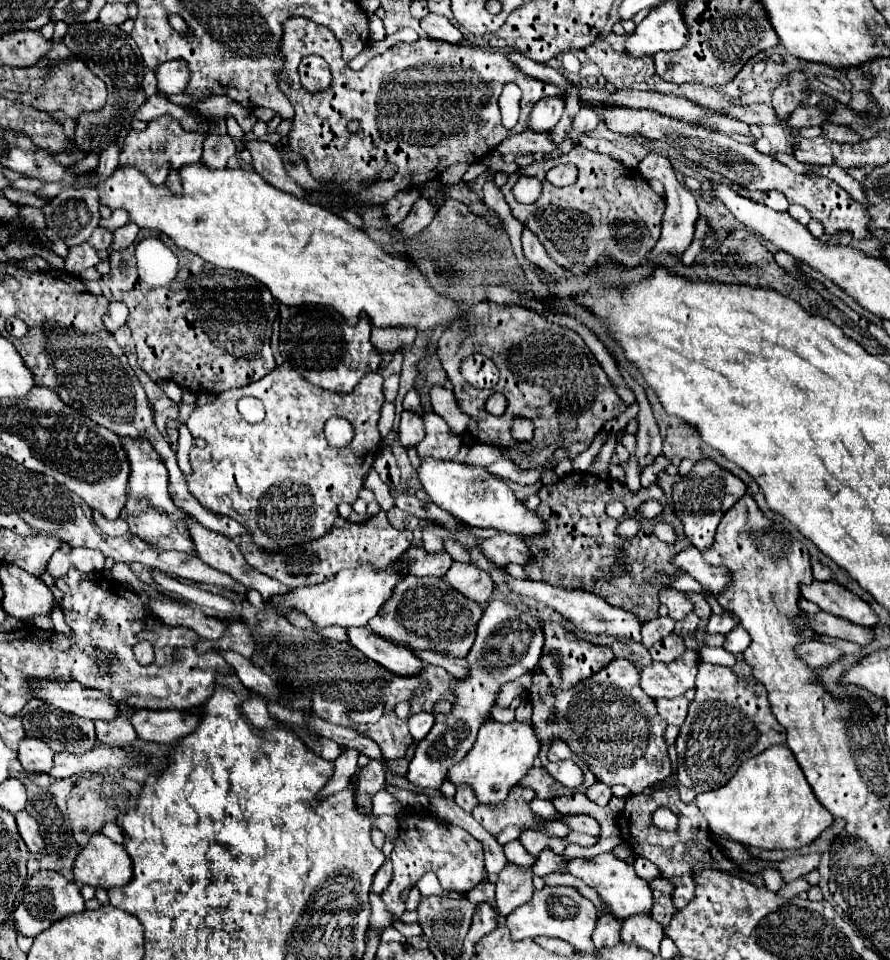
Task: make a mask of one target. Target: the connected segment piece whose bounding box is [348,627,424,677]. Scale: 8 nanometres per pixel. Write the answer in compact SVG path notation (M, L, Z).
M350 627L348 635L352 645L360 653L364 653L368 659L382 665L394 675L416 677L424 669L424 663L416 655L412 655L412 651L380 639L378 635L370 633L368 627Z

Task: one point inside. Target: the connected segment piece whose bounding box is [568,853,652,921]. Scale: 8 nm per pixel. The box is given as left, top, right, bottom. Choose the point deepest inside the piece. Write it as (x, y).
(615, 881)

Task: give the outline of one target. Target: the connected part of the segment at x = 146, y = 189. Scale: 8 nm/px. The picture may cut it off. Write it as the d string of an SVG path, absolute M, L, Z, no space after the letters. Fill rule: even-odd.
M202 161L192 163L192 165L184 165L184 167L180 167L180 179L182 179L182 191L180 191L180 193L170 191L170 187L168 187L166 183L162 183L162 185L150 183L150 179L148 179L142 171L138 171L136 167L130 167L130 165L120 165L120 167L116 167L116 171L114 171L108 179L104 179L104 181L96 179L94 171L88 171L86 175L88 175L88 177L86 177L86 181L82 183L82 187L94 187L94 189L98 189L98 191L100 191L100 203L102 203L102 205L110 207L112 211L114 211L114 209L124 209L124 211L128 211L130 221L136 223L140 229L150 229L150 231L158 231L158 233L162 233L162 235L168 235L168 237L176 243L176 247L188 249L190 253L202 257L204 261L212 263L214 267L224 267L224 269L240 271L240 273L244 273L244 275L252 275L254 279L258 279L260 283L264 283L264 285L270 289L270 293L272 293L280 303L284 303L284 305L290 305L290 307L330 305L330 307L334 307L336 311L340 311L350 325L356 325L358 315L360 315L360 313L366 313L366 315L370 317L370 321L372 321L374 327L416 327L418 331L430 331L430 329L434 329L436 325L450 323L450 321L454 319L454 315L458 315L458 309L460 309L460 307L458 307L454 301L446 299L444 295L436 293L434 287L424 279L424 275L420 273L420 269L410 269L410 267L408 267L408 259L406 259L404 255L388 255L388 253L386 253L380 245L376 245L362 229L350 225L350 223L344 221L340 215L336 215L336 213L332 213L332 211L328 211L328 209L324 209L324 207L320 207L320 205L312 205L312 203L306 203L306 201L298 201L298 197L288 195L288 193L284 193L284 191L268 185L268 183L266 183L258 173L254 173L254 171L246 171L246 169L220 169L220 171L216 169L216 171L212 171L212 169L208 169Z

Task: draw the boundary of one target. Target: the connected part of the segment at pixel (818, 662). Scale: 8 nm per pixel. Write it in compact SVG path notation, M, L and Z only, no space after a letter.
M812 641L812 643L804 643L796 649L796 653L812 667L812 669L820 669L820 667L828 667L834 661L838 661L844 653L840 649L836 649L834 645L822 643L822 641Z

